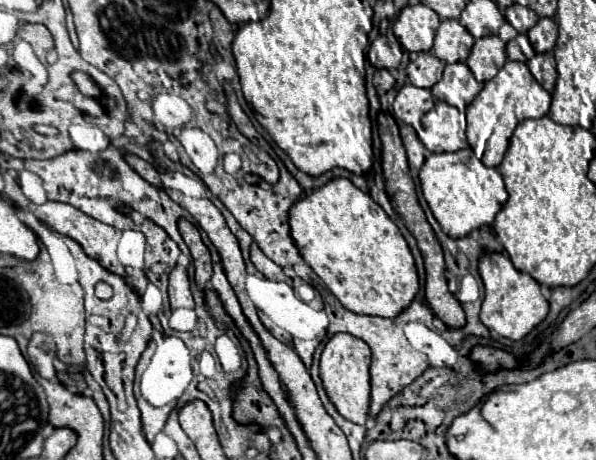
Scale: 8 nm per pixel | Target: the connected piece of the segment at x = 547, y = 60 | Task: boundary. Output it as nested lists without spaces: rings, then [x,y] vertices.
[[[541,53],[535,55],[531,61],[527,61],[529,71],[533,73],[533,77],[539,81],[539,85],[545,91],[553,91],[555,83],[557,83],[557,69],[555,69],[555,57],[553,53]]]

